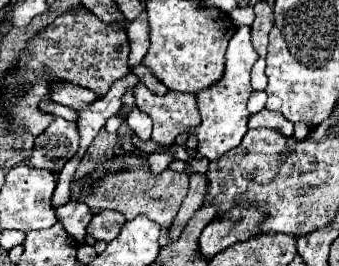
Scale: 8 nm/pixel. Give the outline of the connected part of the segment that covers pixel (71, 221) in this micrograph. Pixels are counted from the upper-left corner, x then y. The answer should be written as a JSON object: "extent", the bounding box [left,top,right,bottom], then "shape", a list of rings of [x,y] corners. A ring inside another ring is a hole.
{"extent":[55,208,91,242],"shape":[[[55,208],[57,220],[65,226],[65,230],[77,240],[81,242],[85,238],[87,232],[87,222],[91,222],[91,208]]]}

